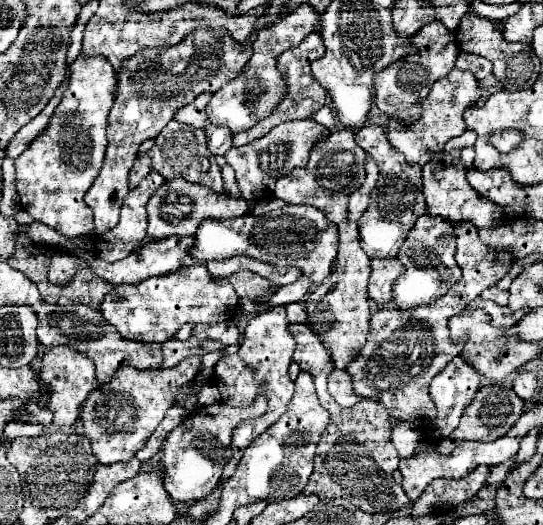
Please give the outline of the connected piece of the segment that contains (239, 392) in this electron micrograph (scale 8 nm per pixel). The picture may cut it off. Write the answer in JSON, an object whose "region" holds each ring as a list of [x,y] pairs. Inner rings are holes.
{"region":[[[273,307],[265,313],[251,317],[243,331],[243,343],[241,343],[241,349],[237,351],[237,355],[231,355],[225,361],[219,361],[215,365],[215,383],[221,393],[221,403],[231,405],[231,407],[247,407],[255,401],[257,395],[265,395],[269,401],[265,415],[261,415],[259,419],[243,421],[233,431],[233,459],[223,469],[221,483],[233,475],[247,445],[255,437],[259,437],[267,427],[271,427],[287,409],[287,403],[291,401],[291,395],[293,395],[293,381],[289,379],[289,373],[287,373],[289,365],[291,365],[293,351],[295,351],[295,339],[289,333],[289,321],[285,317],[285,311],[283,311],[283,307]],[[261,385],[265,385],[265,389],[261,389]]]}

